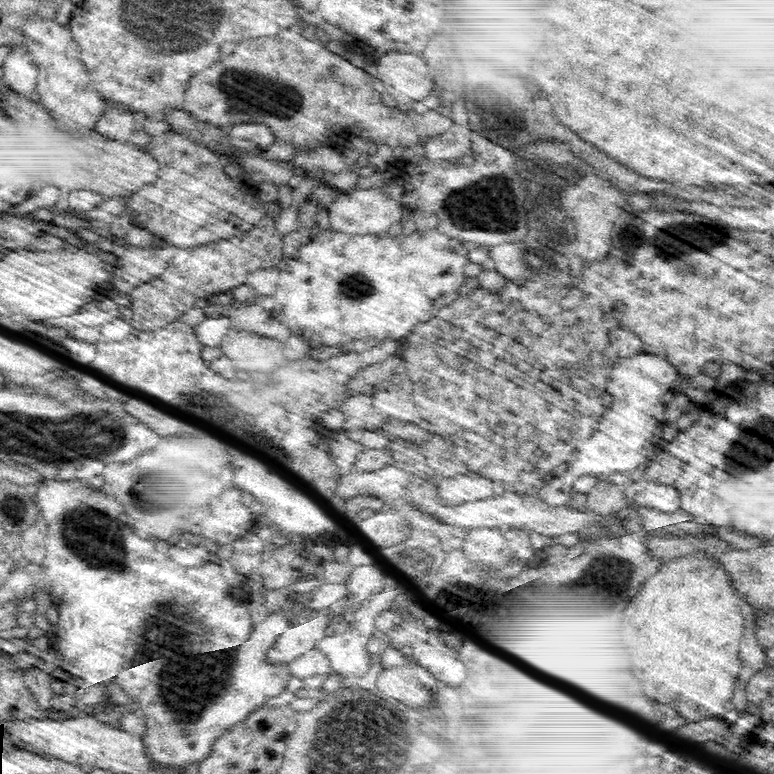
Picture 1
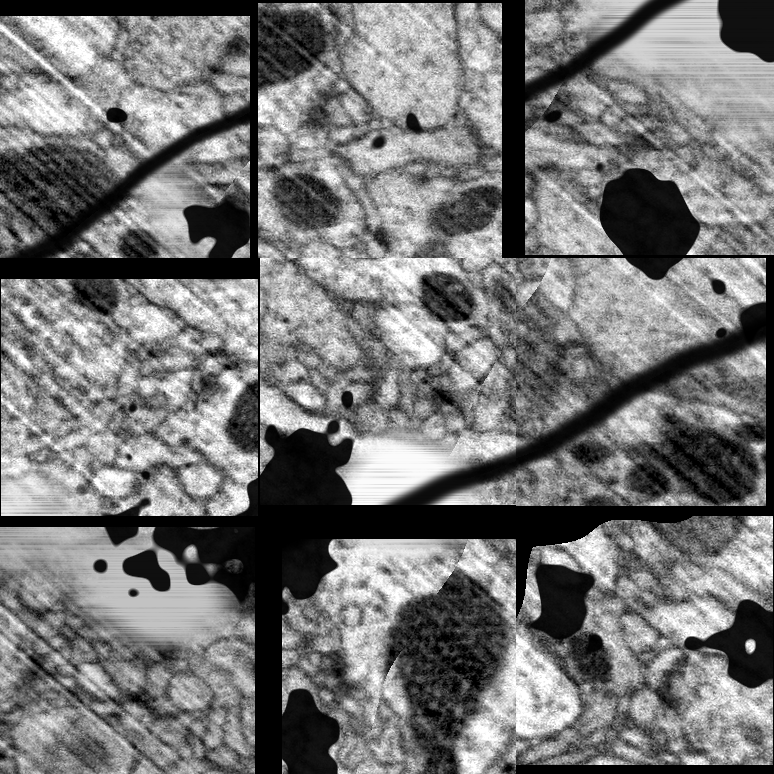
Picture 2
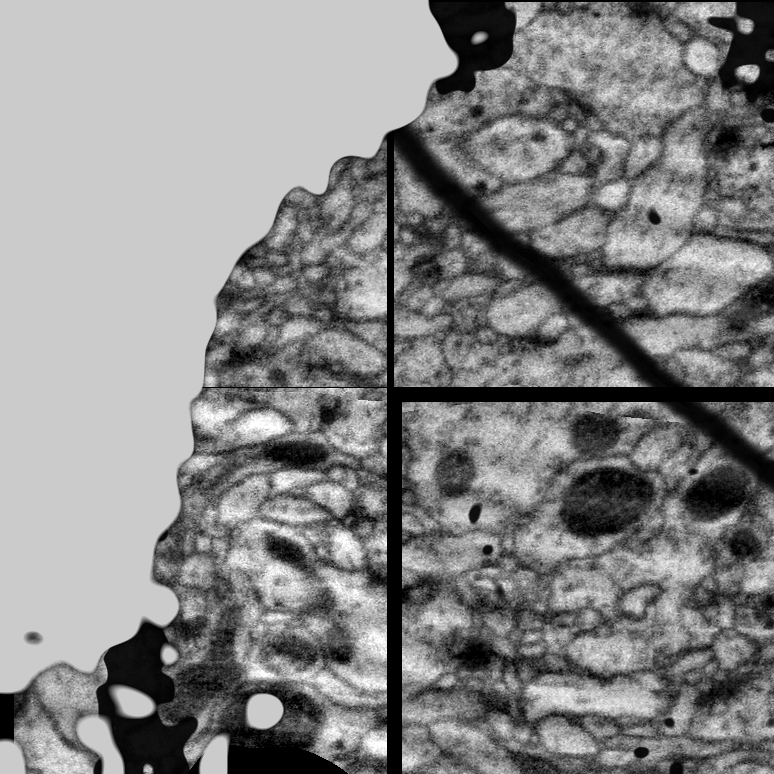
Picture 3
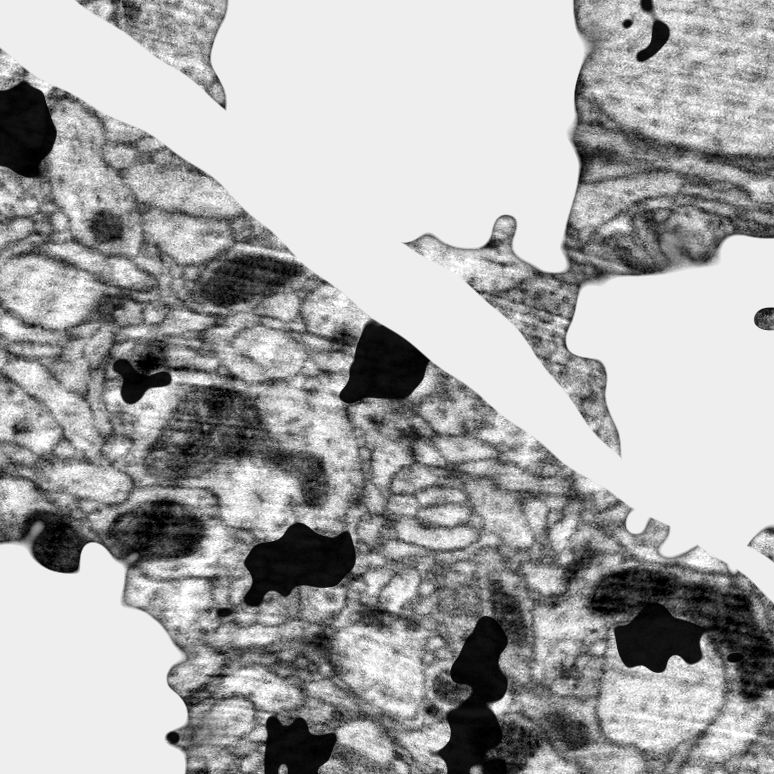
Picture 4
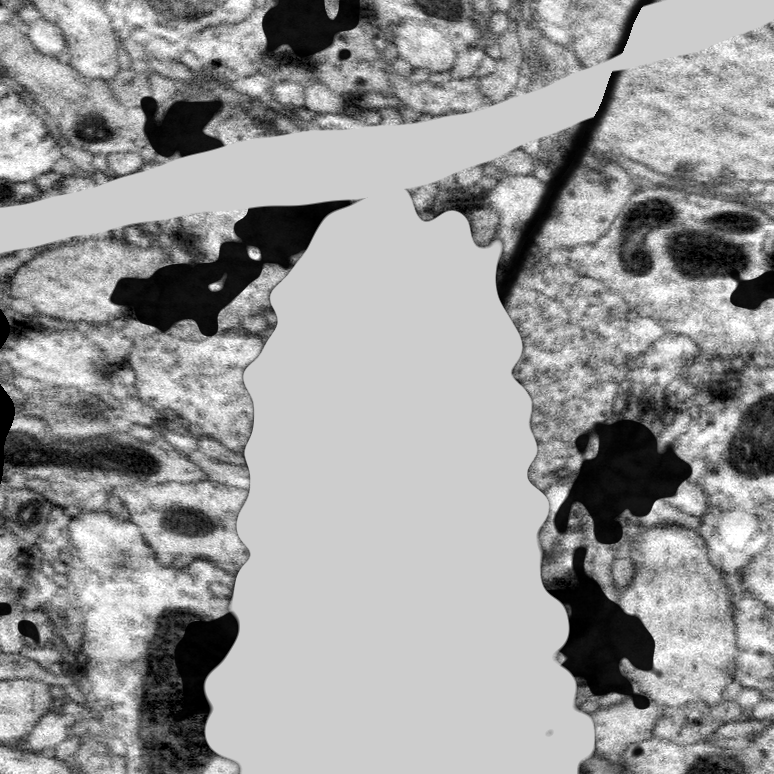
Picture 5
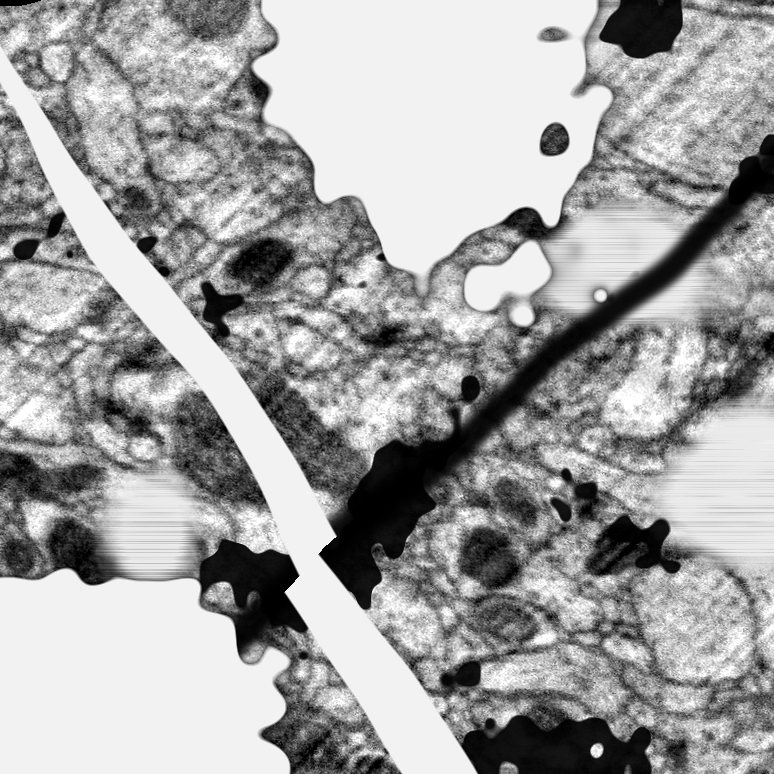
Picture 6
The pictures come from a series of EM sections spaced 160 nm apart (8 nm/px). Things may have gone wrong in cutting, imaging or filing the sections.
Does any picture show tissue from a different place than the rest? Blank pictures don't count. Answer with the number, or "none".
none

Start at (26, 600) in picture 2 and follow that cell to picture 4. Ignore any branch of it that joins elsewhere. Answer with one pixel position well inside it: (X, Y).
(232, 717)

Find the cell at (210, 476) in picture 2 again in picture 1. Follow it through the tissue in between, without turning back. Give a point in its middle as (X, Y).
(643, 492)

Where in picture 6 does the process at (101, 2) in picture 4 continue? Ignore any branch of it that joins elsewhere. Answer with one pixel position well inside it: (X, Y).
(56, 60)

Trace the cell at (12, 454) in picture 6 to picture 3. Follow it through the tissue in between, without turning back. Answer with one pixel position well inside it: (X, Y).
(654, 446)

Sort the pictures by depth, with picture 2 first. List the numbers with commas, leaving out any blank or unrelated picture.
2, 5, 1, 6, 4, 3

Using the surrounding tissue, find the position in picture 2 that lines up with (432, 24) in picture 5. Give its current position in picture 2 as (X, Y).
(429, 317)

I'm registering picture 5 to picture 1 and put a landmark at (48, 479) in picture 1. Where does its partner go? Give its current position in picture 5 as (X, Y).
(73, 495)

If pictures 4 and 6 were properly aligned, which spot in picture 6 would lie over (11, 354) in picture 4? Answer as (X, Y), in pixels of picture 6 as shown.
(12, 352)

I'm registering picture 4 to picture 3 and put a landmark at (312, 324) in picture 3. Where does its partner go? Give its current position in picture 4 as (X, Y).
(535, 290)

